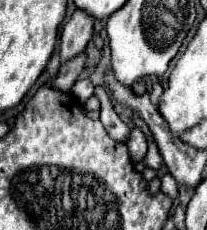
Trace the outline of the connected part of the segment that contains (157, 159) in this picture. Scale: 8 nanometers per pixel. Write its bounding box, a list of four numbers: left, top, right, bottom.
[144,142,162,170]

